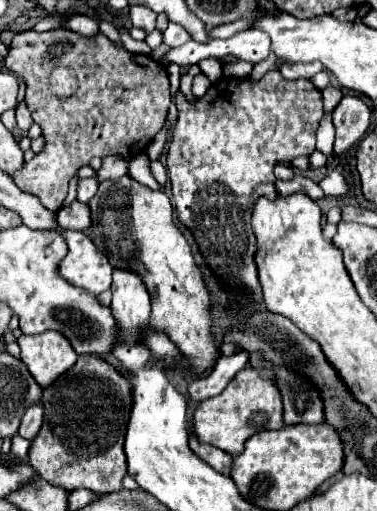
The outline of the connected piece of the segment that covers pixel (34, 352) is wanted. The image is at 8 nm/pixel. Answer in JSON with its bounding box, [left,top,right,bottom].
[17,332,79,388]

